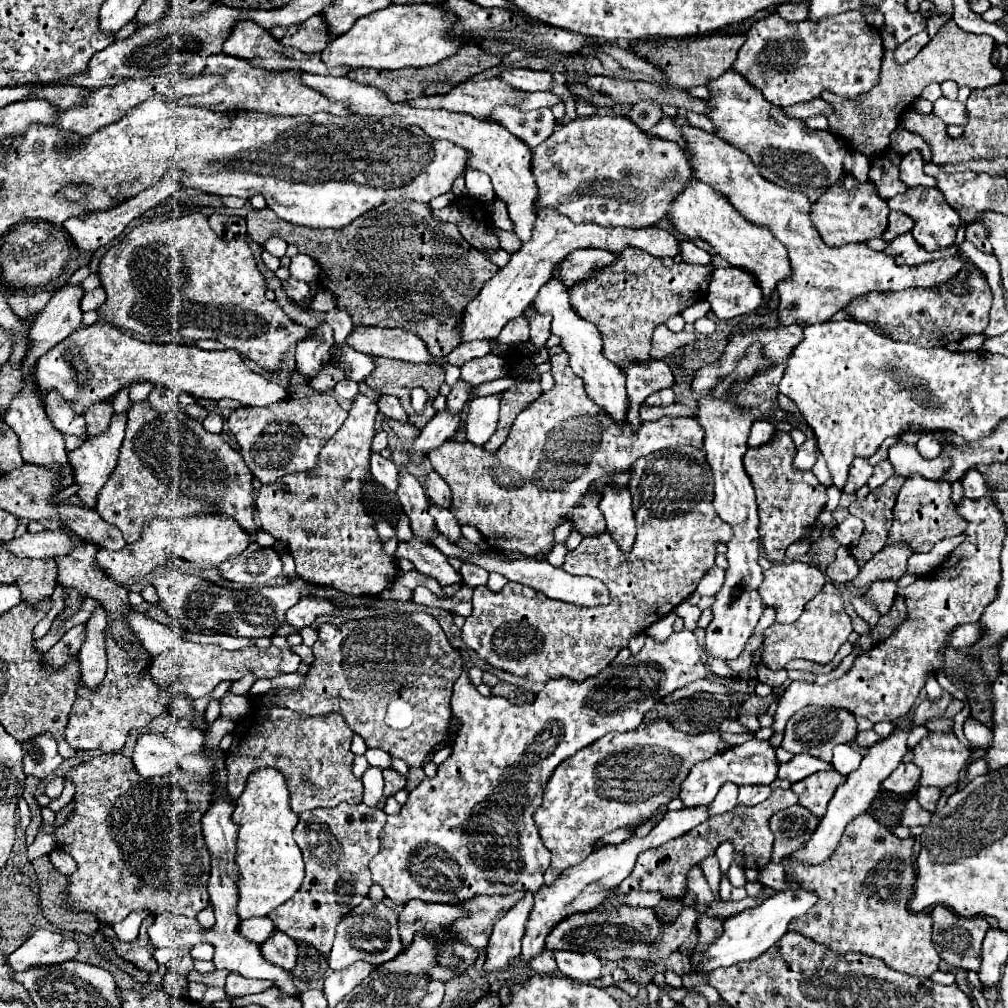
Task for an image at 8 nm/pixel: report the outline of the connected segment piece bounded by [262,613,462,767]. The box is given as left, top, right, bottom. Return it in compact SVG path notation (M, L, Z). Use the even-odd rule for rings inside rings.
M388 613L380 617L346 621L340 627L324 623L318 629L318 641L314 643L312 651L316 659L310 665L310 673L302 689L280 689L280 693L266 693L262 699L276 701L278 705L308 717L340 713L346 725L364 739L366 747L382 749L392 757L406 761L408 767L422 767L430 759L432 751L448 741L452 721L450 697L452 687L462 673L462 661L460 653L450 645L442 627L432 615Z

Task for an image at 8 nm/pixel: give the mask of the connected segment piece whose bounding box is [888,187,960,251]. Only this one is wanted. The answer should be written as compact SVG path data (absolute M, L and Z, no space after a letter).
M914 187L914 189L908 189L906 193L896 195L894 199L888 199L888 207L896 209L896 211L904 211L914 219L912 235L926 251L946 249L948 245L954 243L960 219L958 219L958 213L946 203L944 195L940 195L940 191L936 187Z

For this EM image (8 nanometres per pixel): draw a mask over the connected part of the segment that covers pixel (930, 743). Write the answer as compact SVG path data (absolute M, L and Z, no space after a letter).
M936 731L914 747L914 765L922 771L920 785L946 789L958 783L960 771L968 765L970 749L952 731Z

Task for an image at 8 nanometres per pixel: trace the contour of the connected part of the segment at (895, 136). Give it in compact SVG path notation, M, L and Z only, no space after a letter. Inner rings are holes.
M898 127L898 129L892 133L890 147L892 147L892 151L896 151L898 155L908 155L908 151L916 149L916 151L920 151L924 163L930 163L930 161L932 161L932 149L928 147L928 143L924 143L924 139L920 139L920 135L916 135L916 133L912 133L912 131L906 131L906 129L902 129L902 127Z

